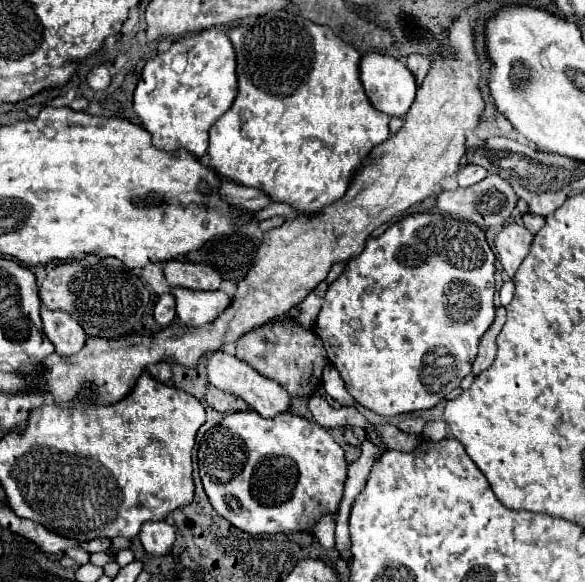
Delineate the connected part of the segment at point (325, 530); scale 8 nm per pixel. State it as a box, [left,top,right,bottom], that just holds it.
[314,515,334,551]

